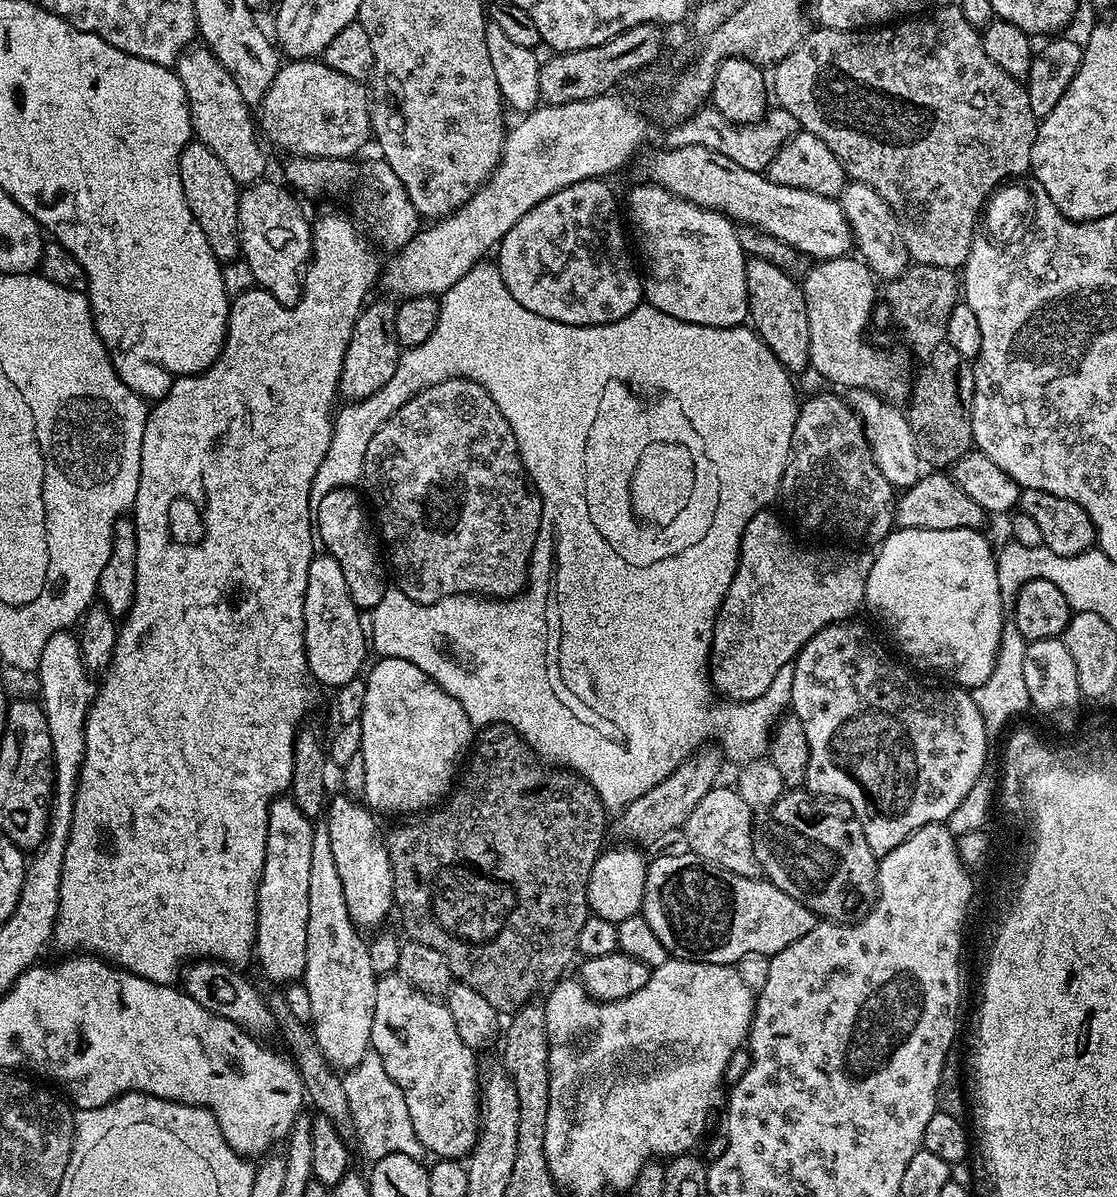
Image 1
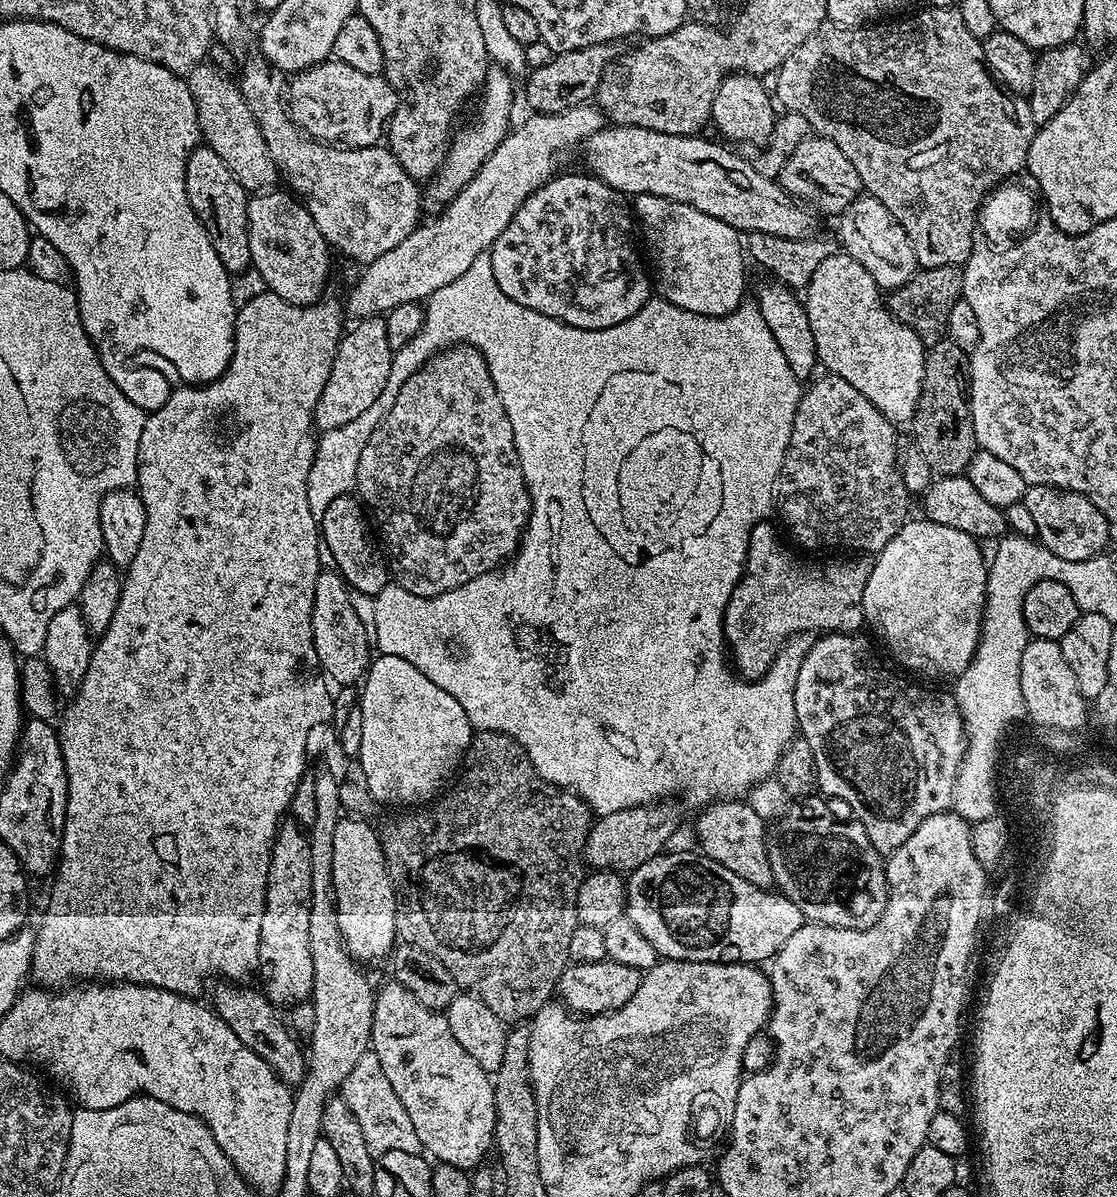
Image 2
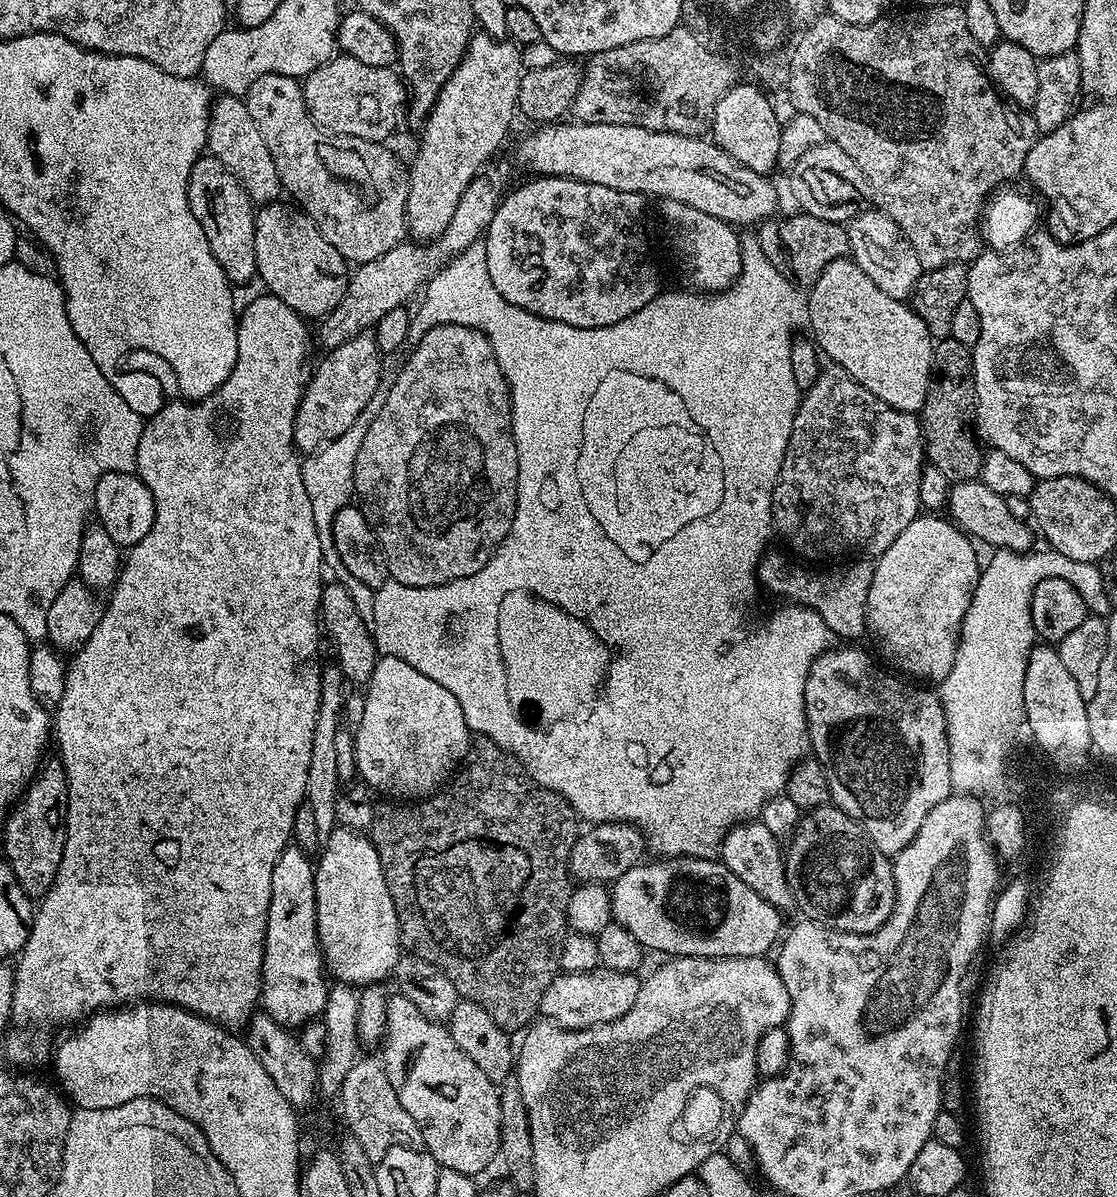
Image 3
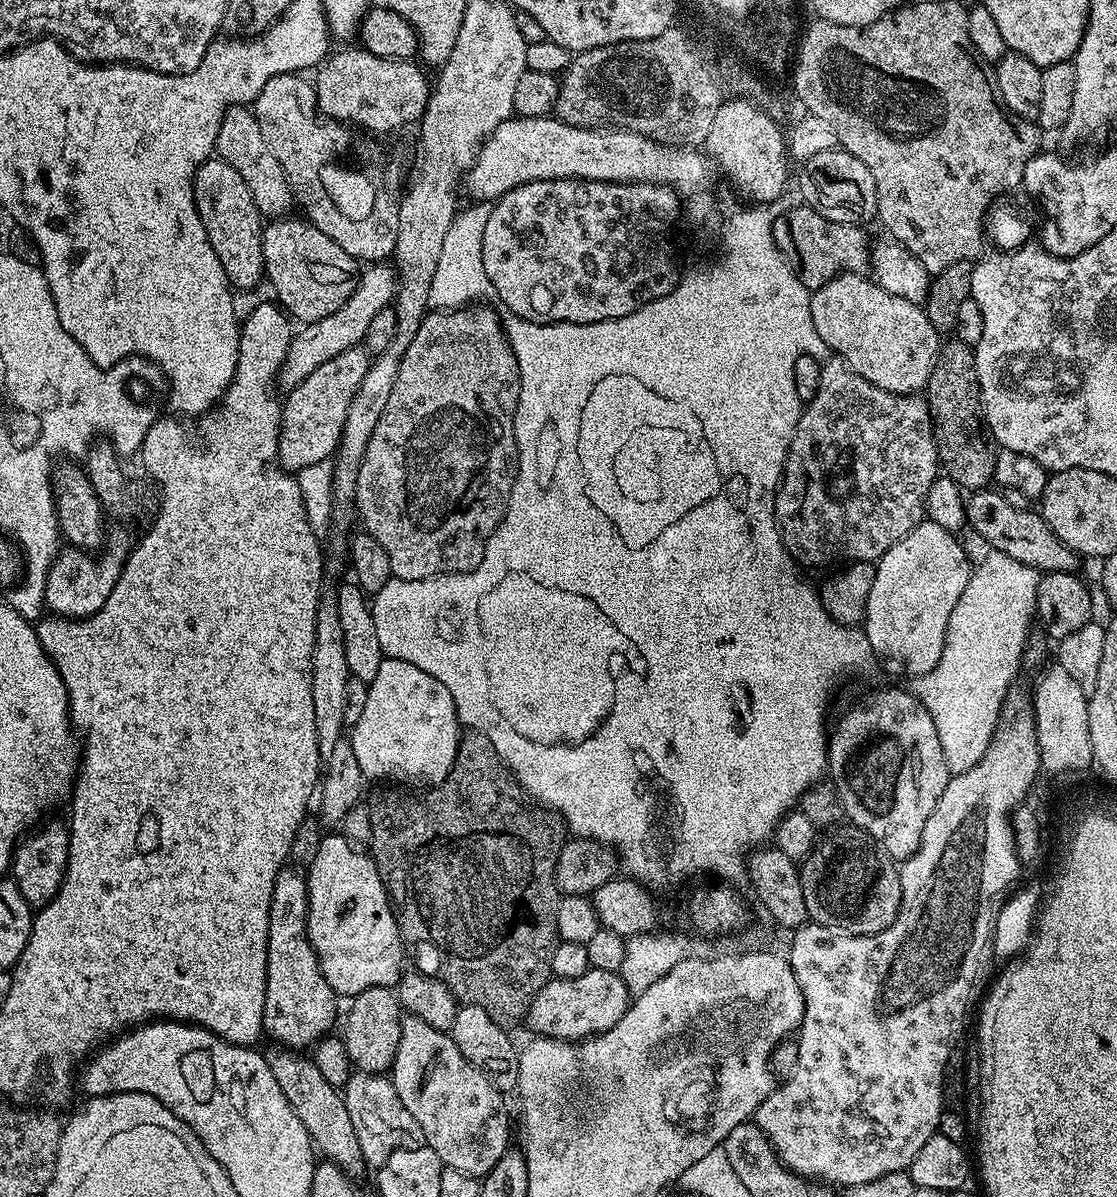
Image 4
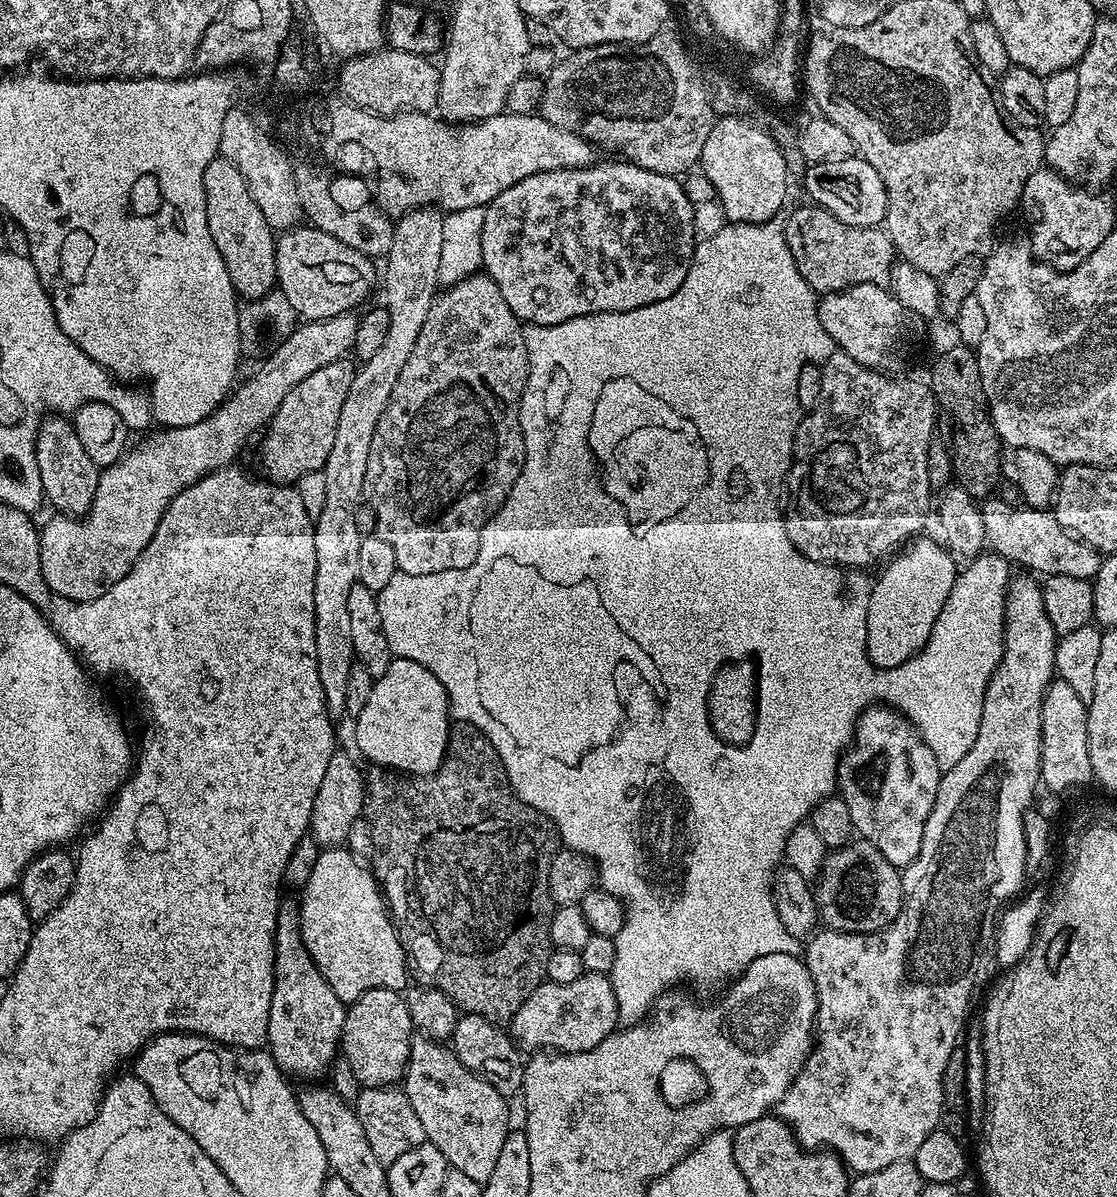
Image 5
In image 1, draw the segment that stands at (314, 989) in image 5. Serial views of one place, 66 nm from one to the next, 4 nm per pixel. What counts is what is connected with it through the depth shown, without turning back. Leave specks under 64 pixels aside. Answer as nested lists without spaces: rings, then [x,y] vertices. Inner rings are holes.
[[[277,798],[268,811],[268,837],[266,838],[266,862],[262,866],[262,878],[256,899],[255,963],[260,963],[264,976],[276,986],[287,986],[304,979],[306,970],[306,926],[310,918],[310,857],[314,851],[314,824],[291,800]]]

